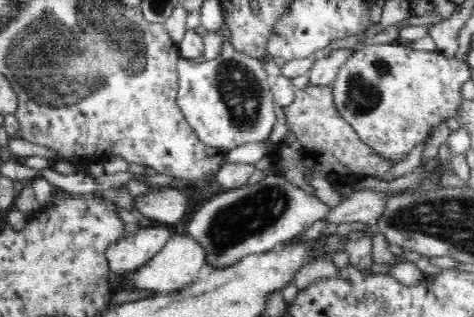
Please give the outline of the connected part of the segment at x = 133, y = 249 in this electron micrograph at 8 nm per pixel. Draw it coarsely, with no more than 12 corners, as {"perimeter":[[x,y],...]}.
{"perimeter":[[141,227],[105,250],[109,272],[134,271],[171,233]]}

